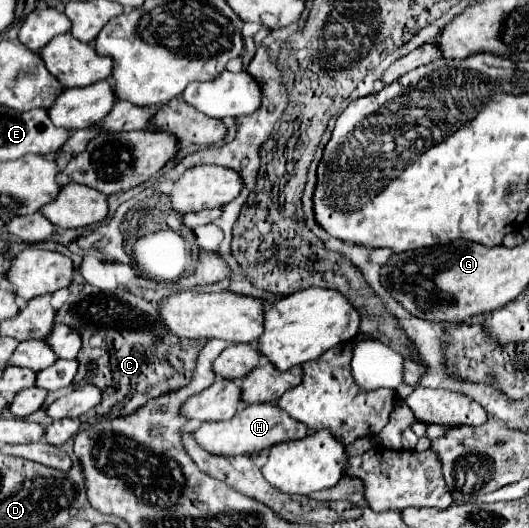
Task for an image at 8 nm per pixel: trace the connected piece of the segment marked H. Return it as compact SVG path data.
M265 402L265 404L243 406L243 410L239 410L231 420L203 422L201 428L195 432L195 440L211 454L237 456L237 454L261 452L275 444L303 438L305 434L307 434L307 426L303 426L299 420L293 420L289 414L283 414L277 404Z

